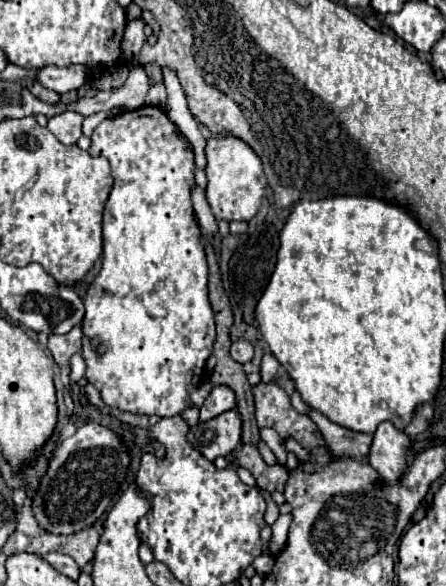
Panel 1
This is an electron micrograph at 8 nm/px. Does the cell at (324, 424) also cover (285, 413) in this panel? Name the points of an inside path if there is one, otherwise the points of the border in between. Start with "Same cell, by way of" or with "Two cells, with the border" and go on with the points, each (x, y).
Two cells, with the border (291, 398), (292, 407), (298, 413), (307, 415), (318, 426), (321, 436), (325, 439), (325, 444)

